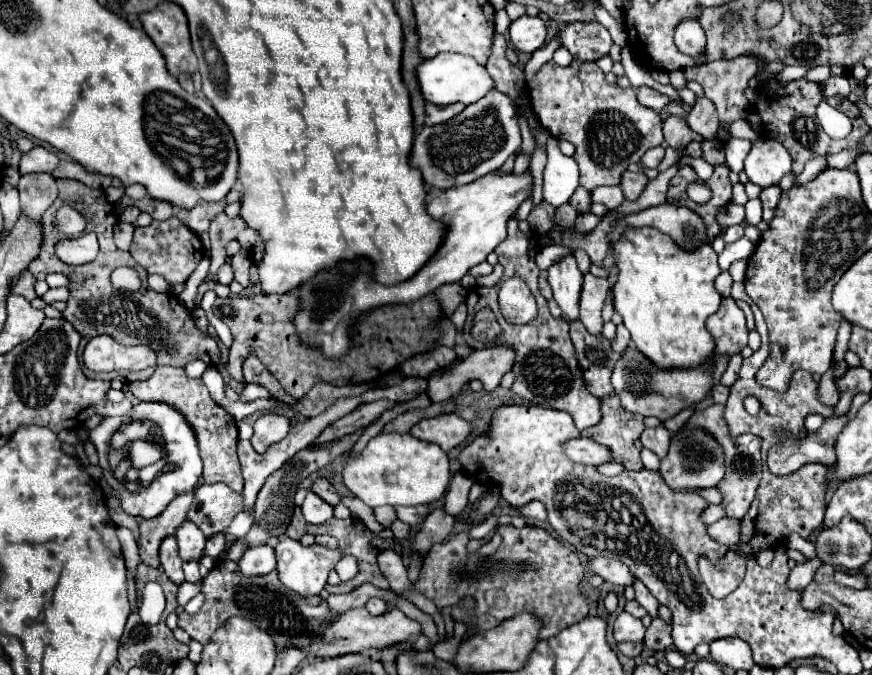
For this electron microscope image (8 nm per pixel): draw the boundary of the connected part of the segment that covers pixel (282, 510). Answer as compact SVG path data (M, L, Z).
M360 428L360 430L356 430L356 432L352 432L352 434L348 434L348 436L336 438L336 440L332 440L332 442L328 442L328 446L308 446L308 448L296 452L288 462L284 462L284 466L282 466L280 470L276 470L274 474L270 474L268 480L266 480L266 484L264 484L262 490L258 492L258 498L256 498L256 520L254 520L250 532L248 532L244 538L240 538L240 540L236 540L236 542L232 544L232 548L228 550L226 558L238 562L238 560L242 558L242 554L244 554L248 548L258 546L258 544L266 544L272 536L286 534L286 528L288 528L288 524L290 524L290 520L292 520L292 512L294 512L294 494L296 494L296 490L298 490L298 484L300 484L306 476L318 472L320 468L328 466L328 464L334 462L338 456L342 456L344 452L348 452L348 450L356 444L356 440L362 436L362 432L364 432L364 428Z

